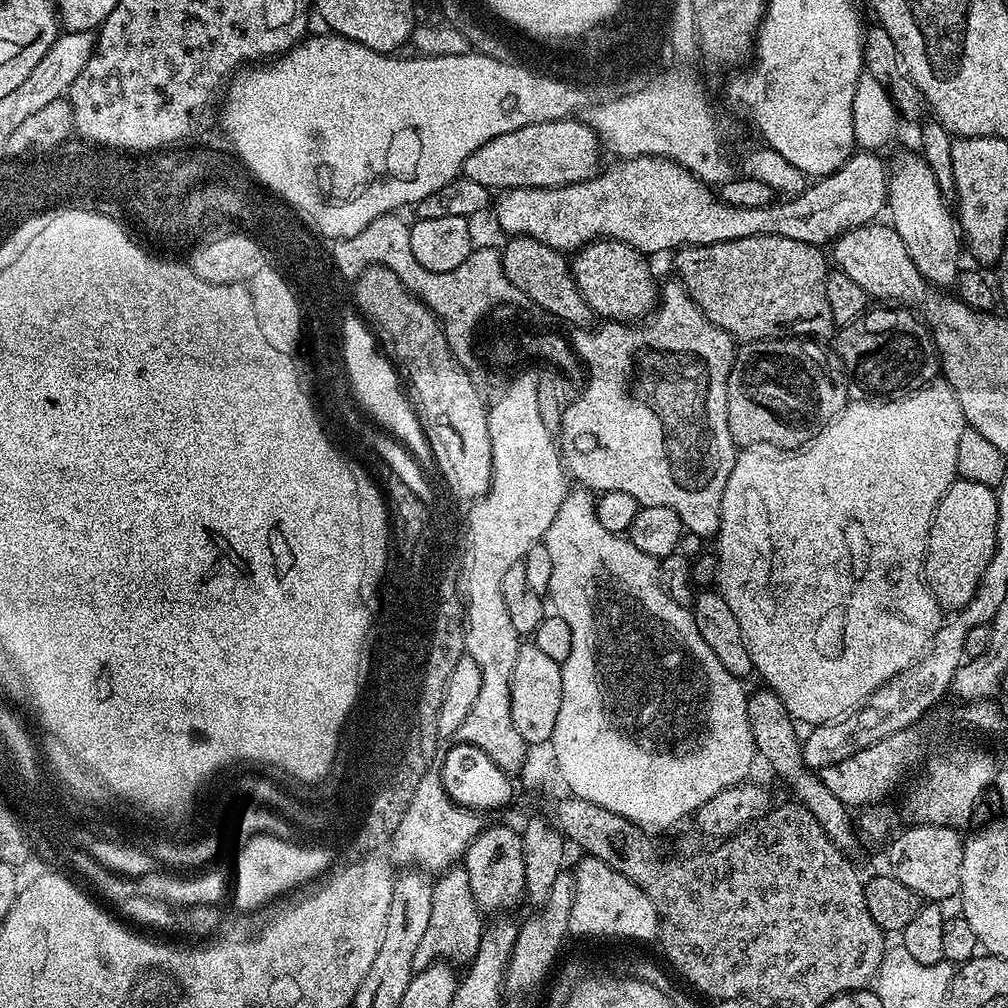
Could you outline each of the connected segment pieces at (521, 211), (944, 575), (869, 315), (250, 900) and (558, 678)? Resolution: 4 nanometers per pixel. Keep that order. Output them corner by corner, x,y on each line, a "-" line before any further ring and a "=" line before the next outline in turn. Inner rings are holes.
859,152
849,156
837,172
809,183
799,196
781,199
781,204
773,202
767,208
730,206
682,165
661,156
633,156
617,159
617,164
597,171
581,184
501,191
497,200
495,197
494,212
496,208
496,220
509,237
529,236
565,254
594,240
617,240
641,254
671,253
694,244
755,236
781,236
828,246
851,228
873,223
888,203
889,165
872,152
=
957,479
940,500
932,519
924,579
936,600
948,610
959,610
974,598
978,582
996,553
998,502
996,492
982,482
=
907,306
869,307
854,322
843,325
839,332
835,337
835,355
840,357
849,381
864,391
861,393
896,394
907,380
914,379
919,372
921,385
933,383
941,375
940,354
936,351
928,325
921,322
917,313
=
257,838
245,841
242,854
236,866
236,882
232,884
234,904
240,912
257,911
273,903
280,895
289,893
301,887
300,876
309,883
321,874
316,870
316,856
312,856
312,848
308,846
305,852
296,856
297,844
284,845
271,838
-
264,852
264,856
260,856
-
280,852
280,856
276,856
=
533,642
523,645
514,661
514,674
510,682
510,718
514,718
514,726
518,734
522,734
525,745
547,745
554,734
554,726
558,722
558,714
562,706
562,664
550,658
545,651
540,650

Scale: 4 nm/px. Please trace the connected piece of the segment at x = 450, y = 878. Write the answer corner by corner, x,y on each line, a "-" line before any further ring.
463,866
447,869
433,883
430,922
426,925
426,934
414,954
413,969
421,970
432,964
457,962
456,960
471,962
478,954
485,927
485,917
470,890
470,874

